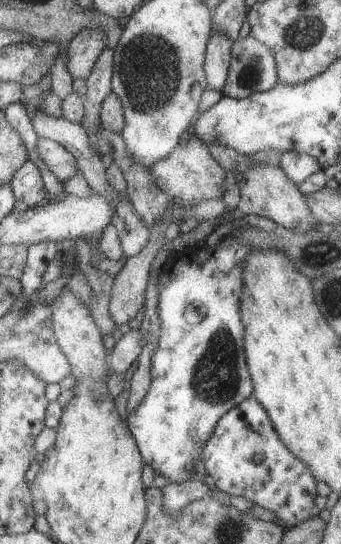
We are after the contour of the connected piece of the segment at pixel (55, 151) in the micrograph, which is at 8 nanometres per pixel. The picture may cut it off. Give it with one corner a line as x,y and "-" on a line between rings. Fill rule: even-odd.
40,138
38,144
38,154
48,164
49,170
64,183
68,184
68,180
81,172
78,168
78,162
72,153
59,142
52,139

